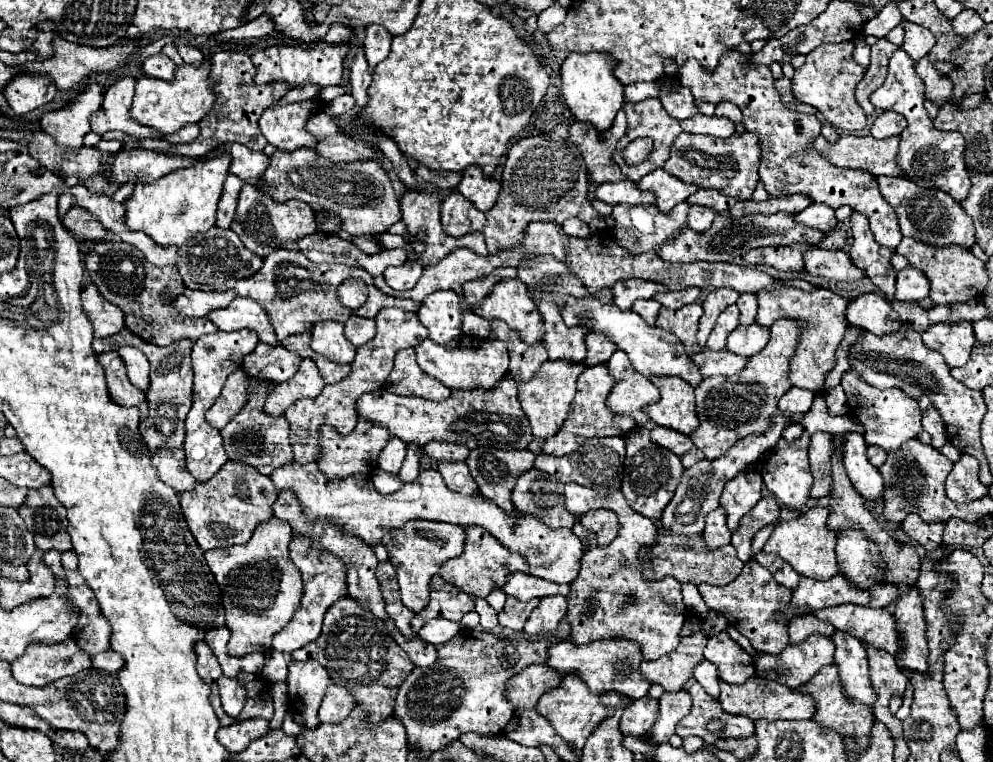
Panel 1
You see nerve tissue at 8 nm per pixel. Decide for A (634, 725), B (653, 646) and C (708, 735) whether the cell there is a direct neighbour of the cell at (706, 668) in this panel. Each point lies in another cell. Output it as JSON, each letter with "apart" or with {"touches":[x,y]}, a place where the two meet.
{"A":"apart","B":"apart","C":{"touches":[705,691]}}

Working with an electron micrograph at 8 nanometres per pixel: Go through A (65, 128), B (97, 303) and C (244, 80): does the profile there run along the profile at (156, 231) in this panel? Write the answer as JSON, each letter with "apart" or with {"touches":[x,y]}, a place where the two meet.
{"A":"apart","B":"apart","C":{"touches":[203,156]}}

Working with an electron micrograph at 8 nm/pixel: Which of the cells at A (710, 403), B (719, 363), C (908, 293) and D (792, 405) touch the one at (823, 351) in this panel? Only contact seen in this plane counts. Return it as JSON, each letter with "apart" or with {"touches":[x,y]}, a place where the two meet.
{"A":{"touches":[797,343]},"B":"apart","C":"apart","D":{"touches":[804,388]}}

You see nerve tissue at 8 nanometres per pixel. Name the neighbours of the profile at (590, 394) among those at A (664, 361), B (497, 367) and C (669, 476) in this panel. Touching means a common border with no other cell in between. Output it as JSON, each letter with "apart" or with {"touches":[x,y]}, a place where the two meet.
{"A":"apart","B":"apart","C":{"touches":[629,431]}}

